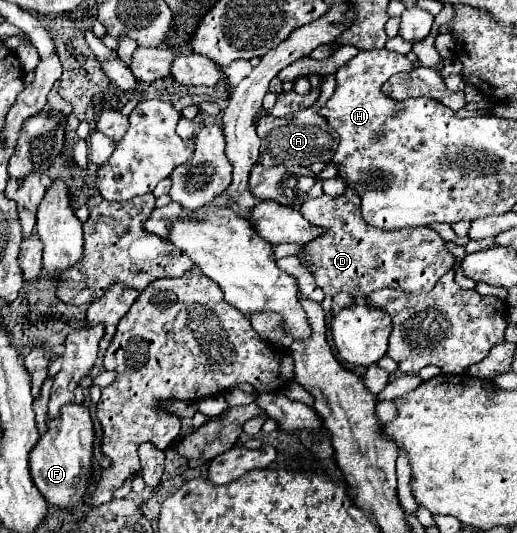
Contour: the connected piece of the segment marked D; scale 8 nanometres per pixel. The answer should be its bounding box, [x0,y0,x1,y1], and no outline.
[299,187,457,299]

